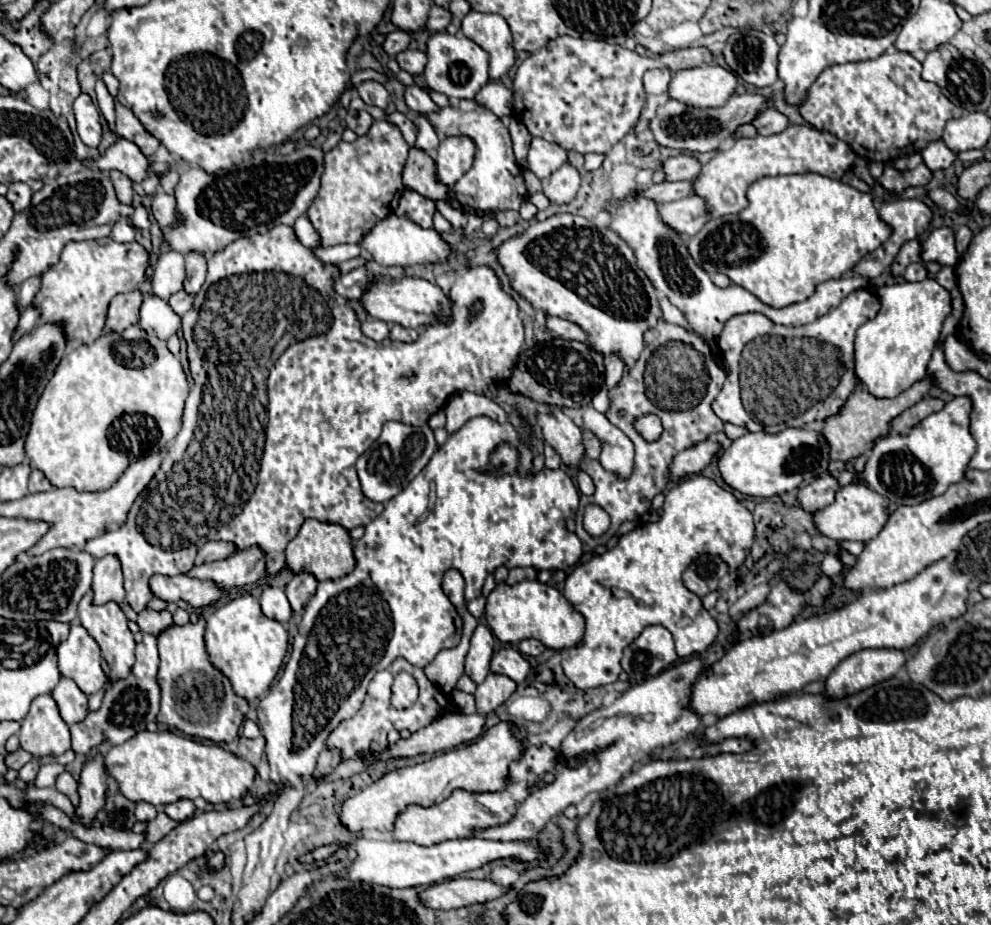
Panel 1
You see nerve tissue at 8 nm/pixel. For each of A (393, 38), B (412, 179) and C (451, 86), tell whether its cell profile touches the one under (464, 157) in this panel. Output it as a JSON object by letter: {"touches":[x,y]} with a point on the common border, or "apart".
{"A":"apart","B":{"touches":[436,174]},"C":"apart"}

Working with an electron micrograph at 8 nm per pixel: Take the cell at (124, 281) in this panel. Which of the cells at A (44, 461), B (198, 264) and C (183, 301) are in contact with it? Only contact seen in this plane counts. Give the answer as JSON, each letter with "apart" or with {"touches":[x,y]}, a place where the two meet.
{"A":{"touches":[86,343]},"B":"apart","C":"apart"}

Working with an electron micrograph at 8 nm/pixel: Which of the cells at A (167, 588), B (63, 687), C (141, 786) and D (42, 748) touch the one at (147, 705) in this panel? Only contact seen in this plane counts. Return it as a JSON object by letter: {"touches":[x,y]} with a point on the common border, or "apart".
{"A":"apart","B":{"touches":[79,722]},"C":{"touches":[125,740]},"D":{"touches":[70,737]}}

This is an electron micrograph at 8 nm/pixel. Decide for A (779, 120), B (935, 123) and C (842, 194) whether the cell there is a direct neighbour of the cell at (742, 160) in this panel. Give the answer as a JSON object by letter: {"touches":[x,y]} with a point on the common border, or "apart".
{"A":{"touches":[773,134]},"B":{"touches":[835,136]},"C":{"touches":[774,175]}}

